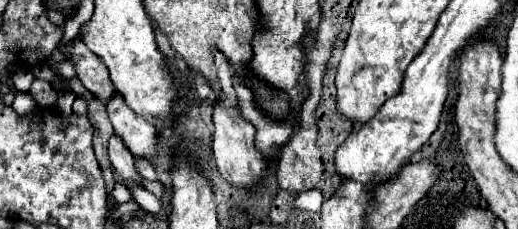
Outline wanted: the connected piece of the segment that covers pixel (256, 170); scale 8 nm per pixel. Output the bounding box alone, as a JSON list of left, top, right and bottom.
[212,52,266,188]

